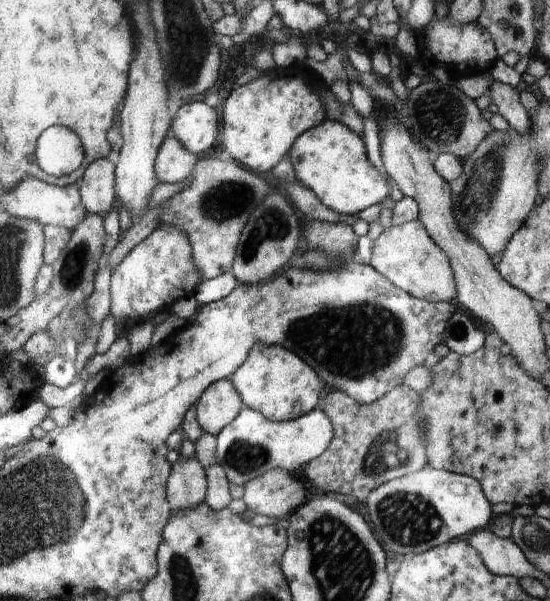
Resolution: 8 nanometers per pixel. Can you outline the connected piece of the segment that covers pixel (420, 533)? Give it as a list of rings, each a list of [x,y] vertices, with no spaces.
[[[425,464],[417,473],[409,473],[401,479],[393,479],[385,485],[376,487],[367,497],[367,513],[375,531],[379,533],[383,547],[393,553],[407,551],[425,551],[435,545],[447,543],[457,538],[468,538],[474,531],[487,528],[495,517],[491,503],[483,493],[479,482],[471,476],[456,474],[449,470],[440,470]]]

